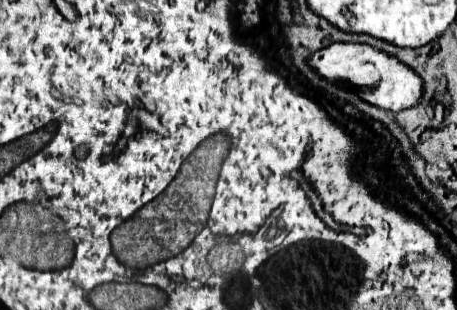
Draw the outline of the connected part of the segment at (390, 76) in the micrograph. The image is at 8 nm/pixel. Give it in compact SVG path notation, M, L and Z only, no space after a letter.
M332 43L330 47L324 47L322 51L312 53L308 57L308 63L326 79L342 81L356 89L374 85L374 91L370 93L360 91L360 97L392 113L414 107L416 103L420 103L420 95L424 95L424 81L420 79L420 75L416 75L416 71L412 71L412 67L404 65L398 57L388 55L366 43Z

